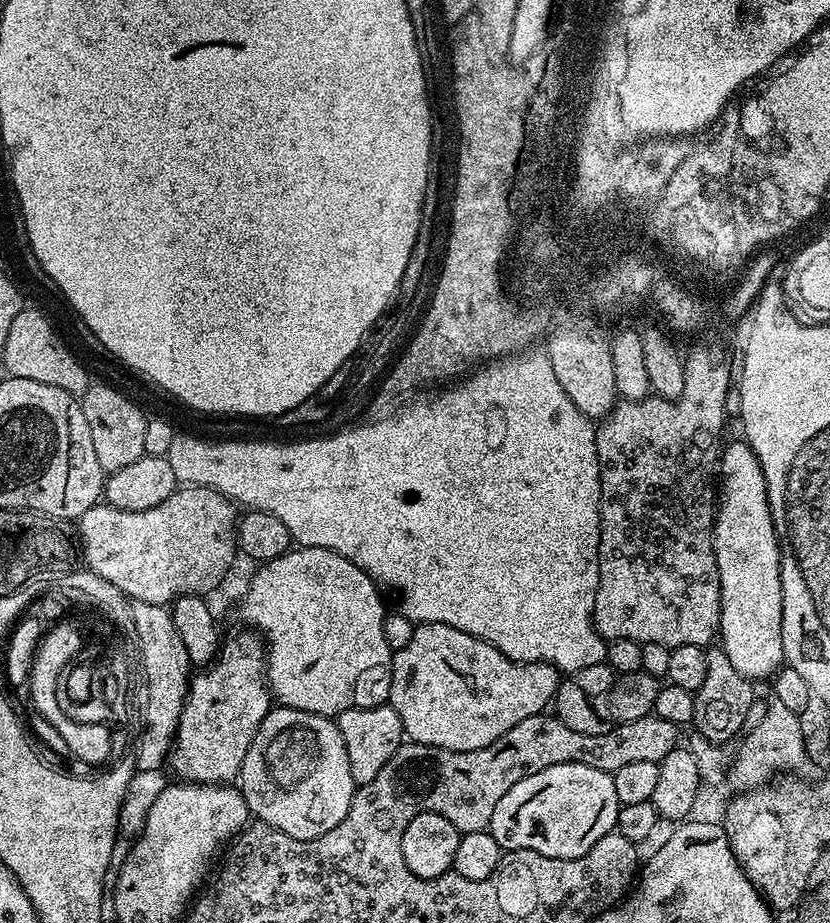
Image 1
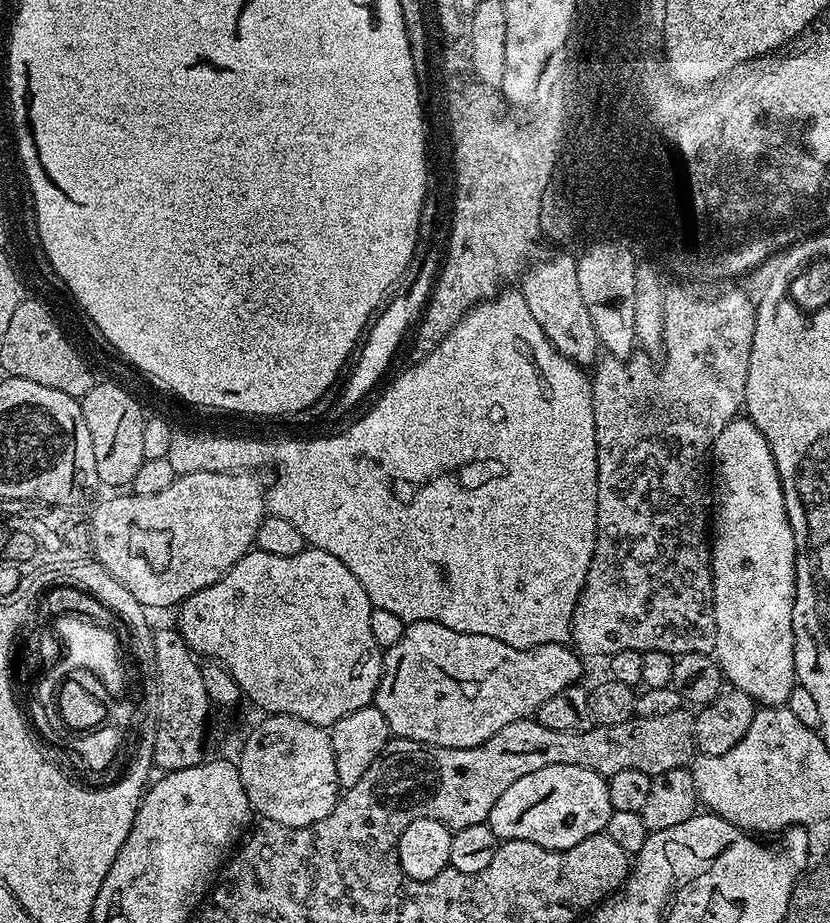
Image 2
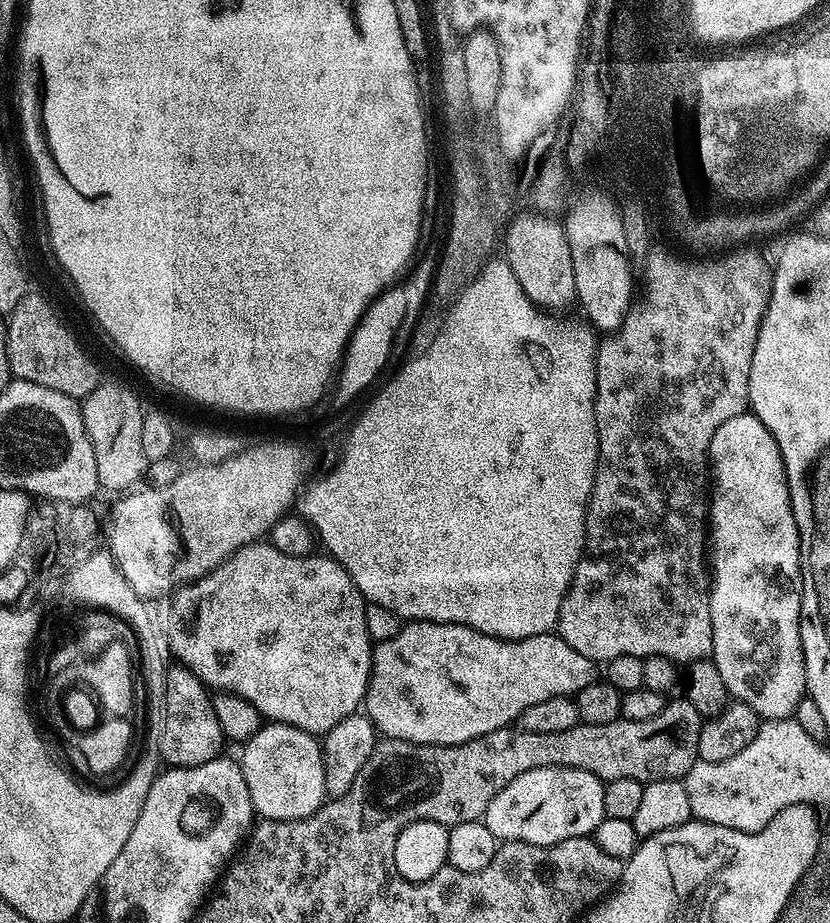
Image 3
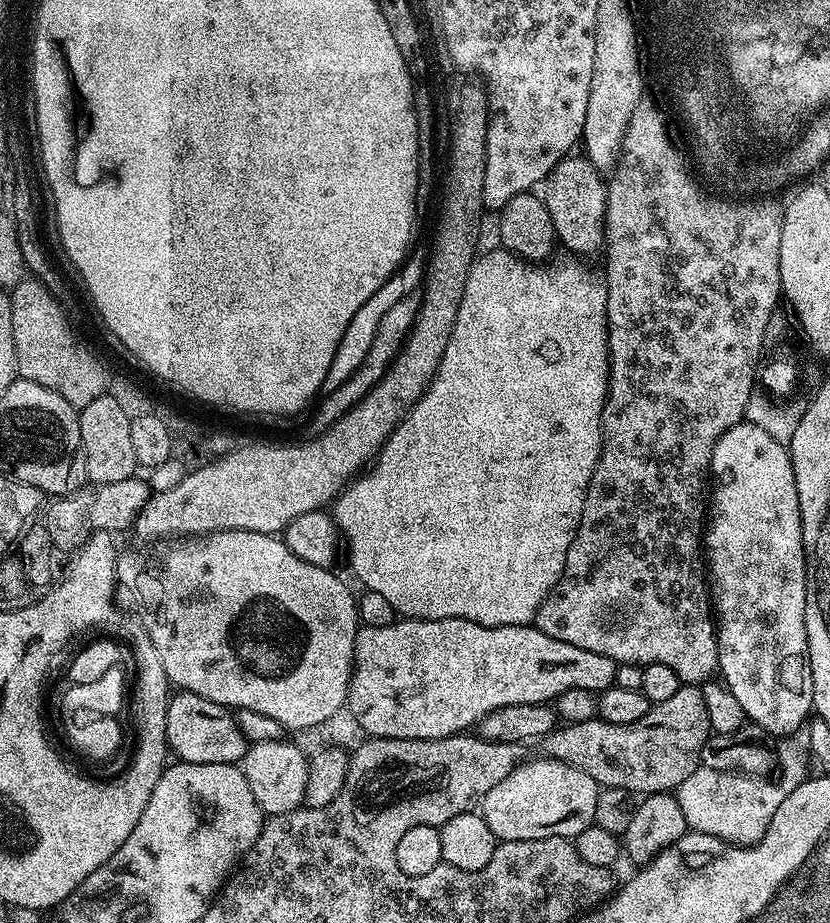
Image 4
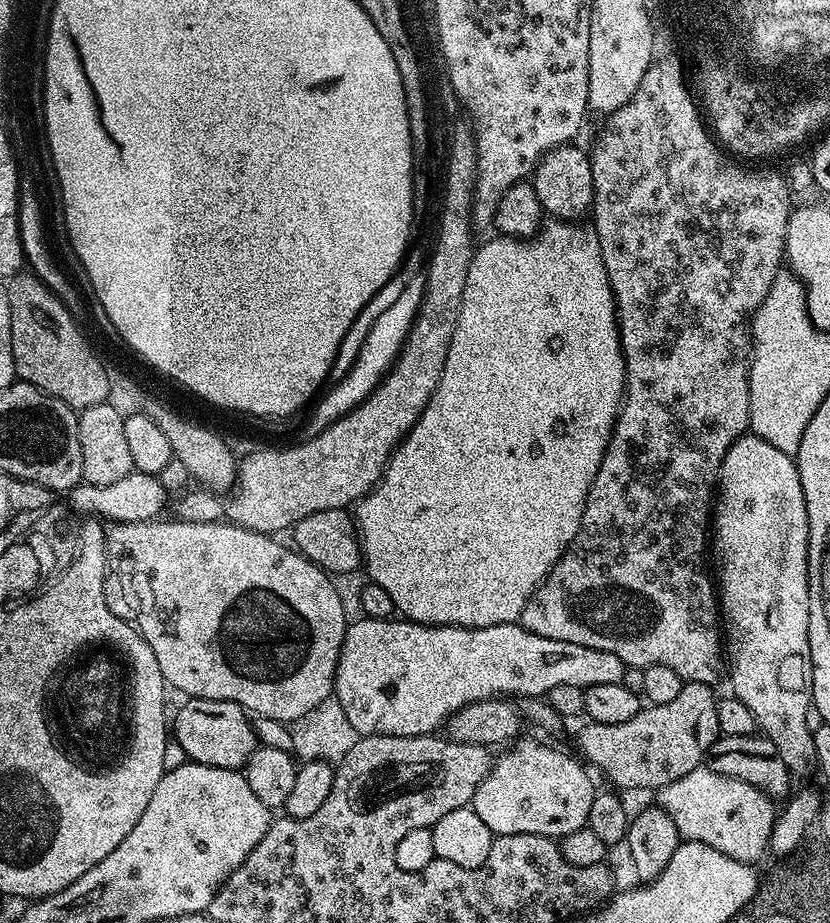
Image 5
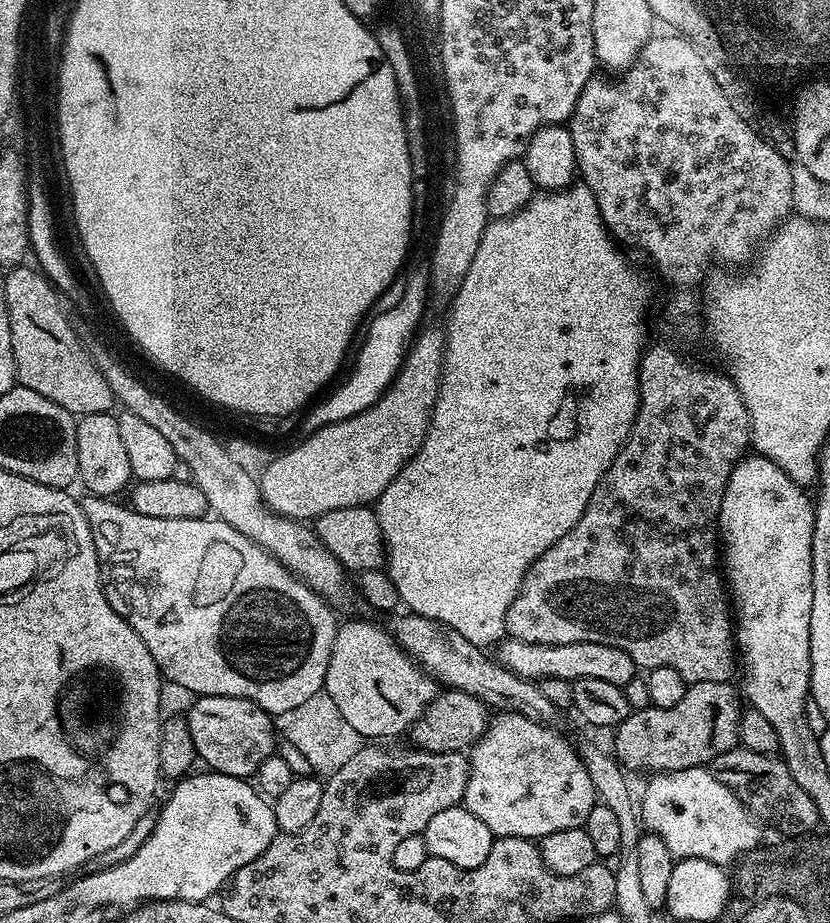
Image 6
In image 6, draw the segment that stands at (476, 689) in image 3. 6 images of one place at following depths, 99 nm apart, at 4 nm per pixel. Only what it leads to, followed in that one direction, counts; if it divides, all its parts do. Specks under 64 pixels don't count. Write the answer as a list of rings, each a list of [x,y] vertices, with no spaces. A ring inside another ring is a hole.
[[[352,620],[349,624],[341,623],[339,627],[337,627],[334,646],[330,654],[330,666],[326,670],[326,678],[324,679],[323,691],[334,702],[334,706],[338,706],[338,710],[342,710],[342,718],[346,718],[346,722],[350,722],[350,726],[354,726],[354,730],[358,730],[358,734],[362,738],[368,738],[368,736],[396,736],[399,732],[407,733],[412,725],[415,724],[416,719],[428,709],[428,703],[438,694],[438,685],[436,681],[397,644],[396,637],[392,635],[387,627],[379,628],[378,625],[367,624],[364,620]],[[511,638],[499,645],[504,667],[522,677],[524,680],[539,682],[546,677],[563,680],[581,680],[582,678],[602,678],[602,682],[614,682],[625,685],[638,676],[634,658],[618,646],[606,646],[598,642],[574,642],[573,644],[531,644]]]

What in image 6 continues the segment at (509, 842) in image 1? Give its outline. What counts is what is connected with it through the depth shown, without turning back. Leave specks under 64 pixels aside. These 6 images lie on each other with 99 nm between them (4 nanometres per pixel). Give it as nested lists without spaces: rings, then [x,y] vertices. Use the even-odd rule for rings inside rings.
[[[501,711],[489,719],[487,730],[472,745],[462,804],[470,810],[470,814],[474,814],[474,818],[482,818],[482,822],[486,822],[493,837],[521,836],[535,841],[546,834],[554,834],[554,830],[578,828],[586,822],[590,810],[598,803],[590,774],[576,753],[575,743],[554,729],[517,712]]]

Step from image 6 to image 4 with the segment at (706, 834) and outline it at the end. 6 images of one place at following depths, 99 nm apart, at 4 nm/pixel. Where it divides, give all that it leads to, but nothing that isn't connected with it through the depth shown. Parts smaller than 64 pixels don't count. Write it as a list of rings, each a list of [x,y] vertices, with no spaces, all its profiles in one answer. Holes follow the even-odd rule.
[[[701,766],[675,789],[674,795],[691,831],[722,838],[727,844],[746,845],[756,844],[764,837],[765,821],[769,821],[769,813],[786,793],[785,789],[758,783],[754,774],[719,772]]]

